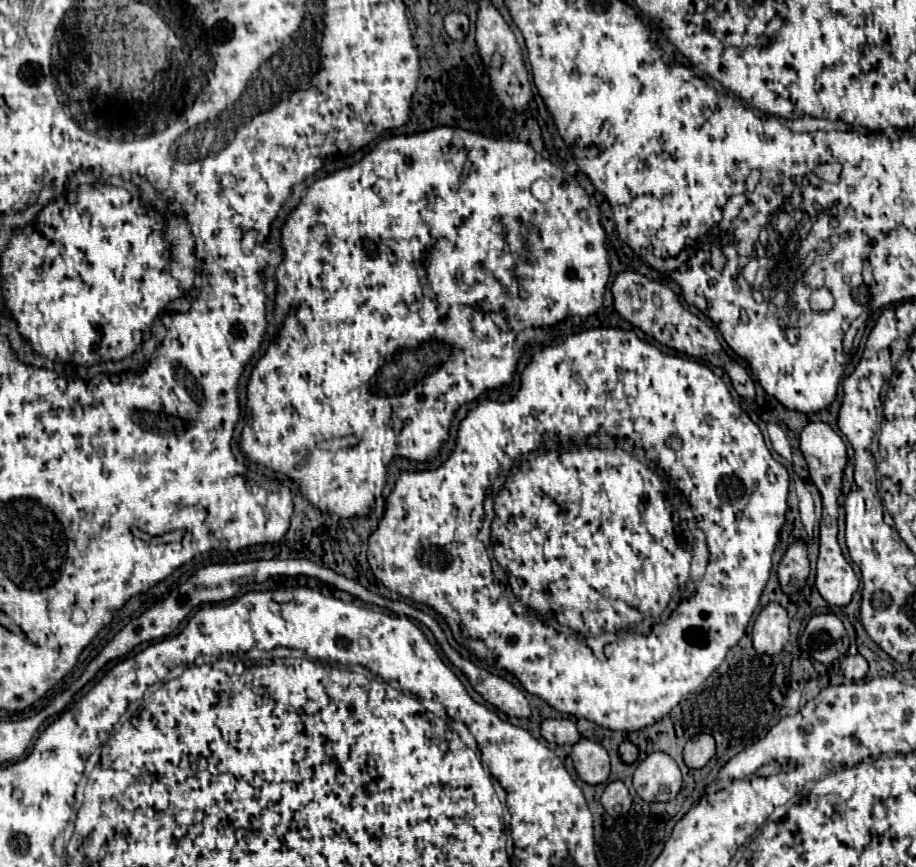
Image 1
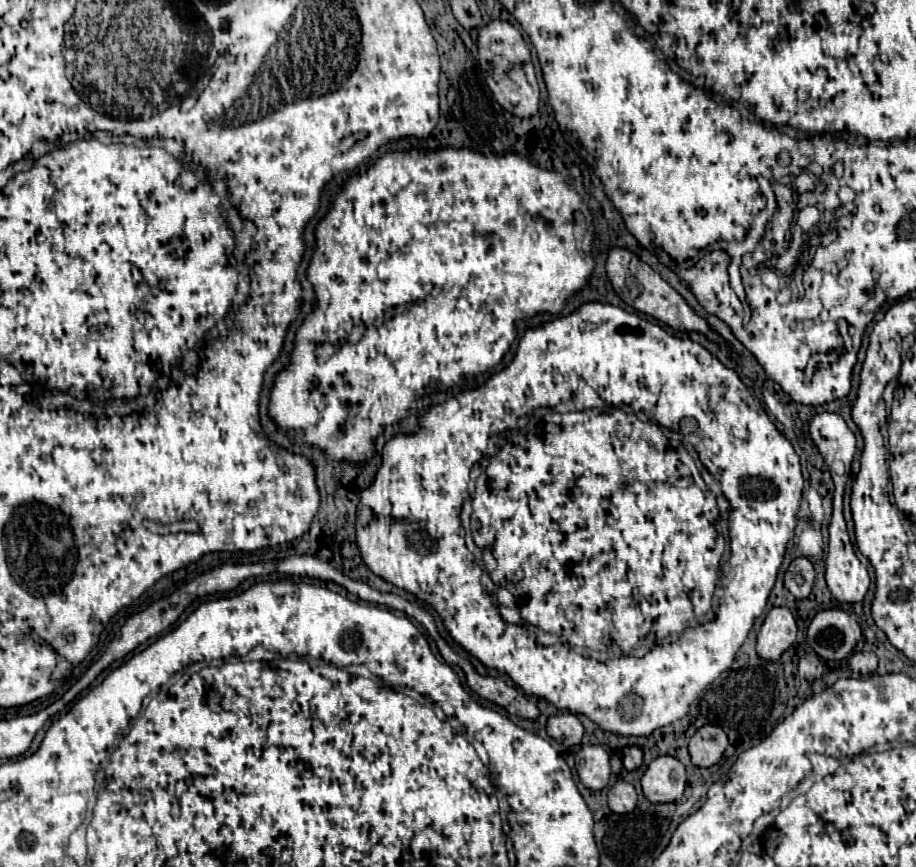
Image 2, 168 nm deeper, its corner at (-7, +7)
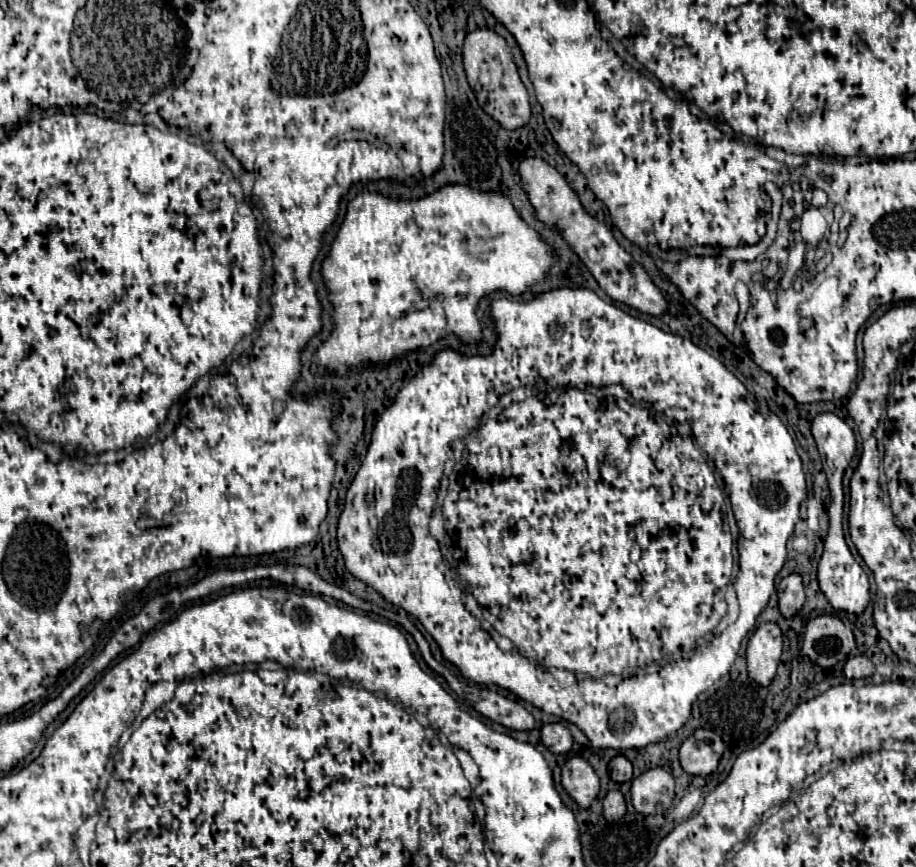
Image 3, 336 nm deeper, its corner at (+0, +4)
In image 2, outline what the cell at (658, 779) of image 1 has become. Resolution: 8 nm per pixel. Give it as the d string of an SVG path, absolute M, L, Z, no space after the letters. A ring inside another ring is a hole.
M659 756L649 764L641 778L643 796L655 804L675 802L683 798L685 782L683 764L673 756Z

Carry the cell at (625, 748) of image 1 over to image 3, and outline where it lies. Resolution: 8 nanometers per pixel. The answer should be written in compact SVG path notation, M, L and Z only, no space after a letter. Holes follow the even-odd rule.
M616 755L608 765L608 773L610 773L612 781L616 781L616 783L630 781L632 779L632 763L624 755Z

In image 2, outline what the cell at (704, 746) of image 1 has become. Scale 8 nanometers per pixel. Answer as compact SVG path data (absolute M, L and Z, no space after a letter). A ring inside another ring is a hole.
M703 726L689 740L691 762L699 768L709 768L721 760L727 744L727 734L719 726Z

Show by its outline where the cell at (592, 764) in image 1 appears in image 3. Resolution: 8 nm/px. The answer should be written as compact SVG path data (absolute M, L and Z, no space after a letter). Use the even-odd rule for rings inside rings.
M574 755L566 761L562 769L562 785L580 807L590 807L590 803L600 793L598 775L594 773L592 765L580 755Z

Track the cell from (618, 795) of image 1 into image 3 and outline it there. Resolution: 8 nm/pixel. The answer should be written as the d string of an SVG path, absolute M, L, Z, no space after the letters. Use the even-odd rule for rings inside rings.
M618 789L608 791L608 795L604 797L604 817L606 817L606 821L618 821L620 817L624 817L624 813L626 813L624 795Z

